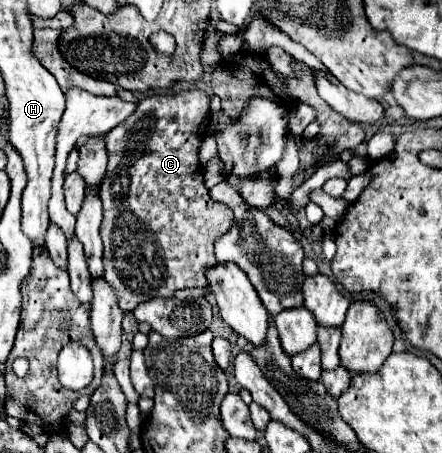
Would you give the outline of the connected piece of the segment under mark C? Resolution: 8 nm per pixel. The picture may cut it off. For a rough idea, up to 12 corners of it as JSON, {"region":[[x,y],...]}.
{"region":[[203,89],[105,135],[119,307],[207,287],[233,225],[203,181]]}

